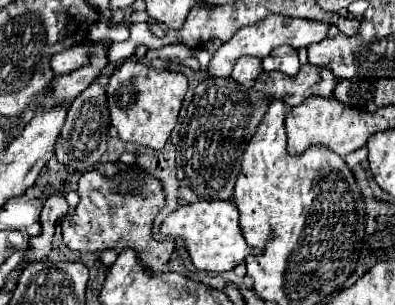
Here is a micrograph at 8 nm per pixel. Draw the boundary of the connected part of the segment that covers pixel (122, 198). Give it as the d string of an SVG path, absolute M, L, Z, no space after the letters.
M102 163L92 171L86 171L78 181L80 203L74 213L66 215L60 223L64 243L76 251L102 251L114 247L132 247L138 251L142 263L152 271L162 271L168 263L176 243L174 239L156 241L152 239L154 217L164 209L166 195L160 179L152 177L138 165L126 163Z

